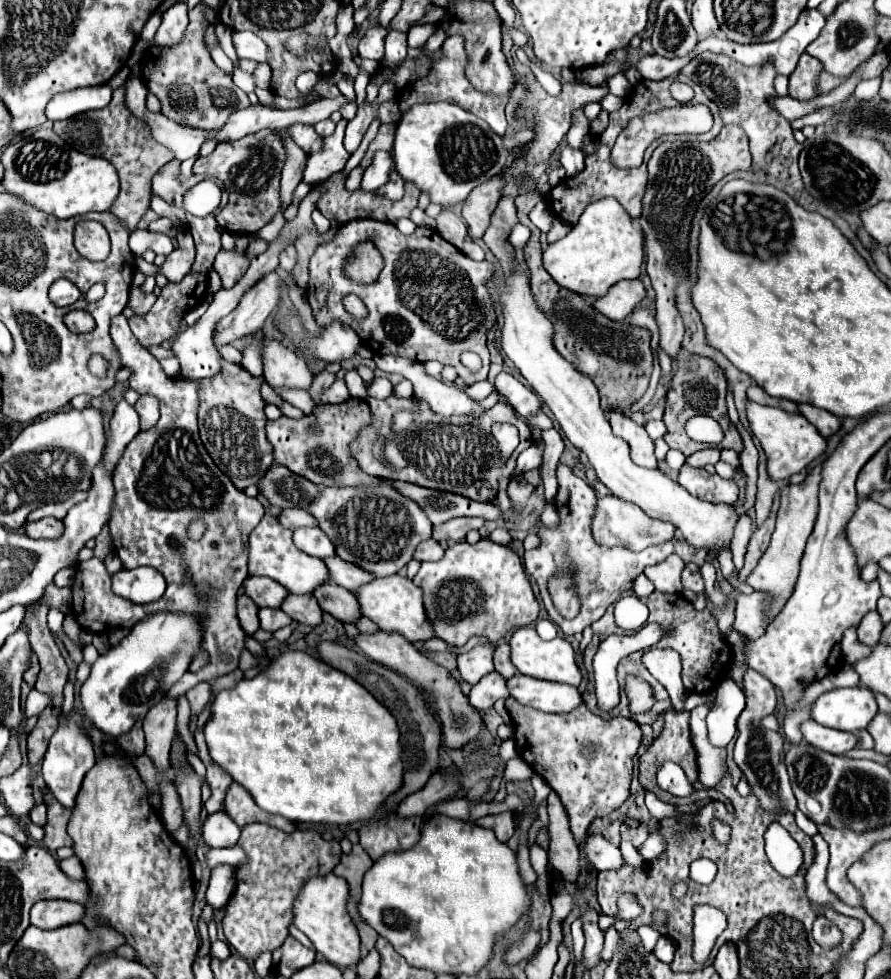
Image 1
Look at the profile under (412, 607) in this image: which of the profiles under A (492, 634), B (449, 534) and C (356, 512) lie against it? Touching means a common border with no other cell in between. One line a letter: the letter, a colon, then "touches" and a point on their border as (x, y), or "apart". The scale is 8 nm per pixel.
A: touches (424, 606)
B: apart
C: touches (387, 575)

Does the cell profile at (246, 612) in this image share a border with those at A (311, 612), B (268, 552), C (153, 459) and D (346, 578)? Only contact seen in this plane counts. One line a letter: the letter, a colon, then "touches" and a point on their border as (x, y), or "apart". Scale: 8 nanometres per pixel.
A: apart
B: apart
C: touches (238, 618)
D: apart

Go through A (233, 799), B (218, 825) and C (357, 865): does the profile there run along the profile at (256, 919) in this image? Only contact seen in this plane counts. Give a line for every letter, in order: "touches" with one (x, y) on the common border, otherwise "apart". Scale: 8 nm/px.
A: touches (270, 825)
B: touches (239, 835)
C: touches (337, 863)

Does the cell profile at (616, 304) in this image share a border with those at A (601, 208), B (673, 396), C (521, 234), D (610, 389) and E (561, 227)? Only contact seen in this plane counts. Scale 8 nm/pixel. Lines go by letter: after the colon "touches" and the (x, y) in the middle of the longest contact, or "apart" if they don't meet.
A: touches (615, 283)
B: apart
C: apart
D: touches (606, 316)
E: apart

